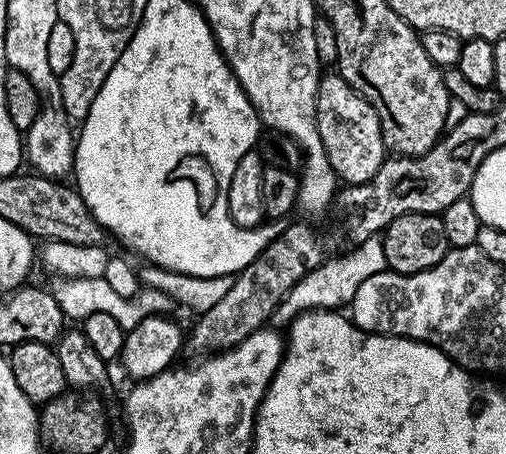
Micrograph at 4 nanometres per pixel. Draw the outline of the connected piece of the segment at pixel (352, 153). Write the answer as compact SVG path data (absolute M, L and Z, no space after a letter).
M338 73L324 74L320 78L315 98L315 124L317 133L321 133L321 145L329 157L329 165L333 165L336 176L344 184L369 181L369 177L373 177L373 173L377 173L377 169L381 169L385 158L381 121L373 109L373 105L369 105L369 101L365 101L365 97L358 95L353 89L353 85L349 85L349 81L345 81L345 77L341 77Z

